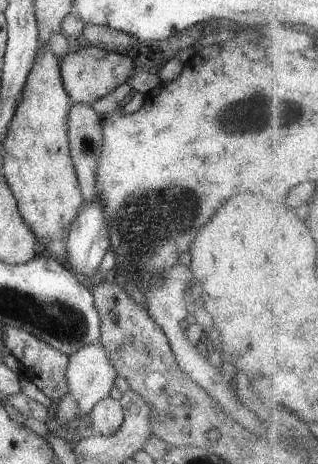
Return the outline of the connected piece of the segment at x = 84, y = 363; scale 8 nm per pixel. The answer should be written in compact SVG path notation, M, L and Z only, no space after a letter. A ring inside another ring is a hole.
M99 340L75 350L69 356L65 379L68 394L77 404L77 417L89 413L96 402L109 396L117 375Z

